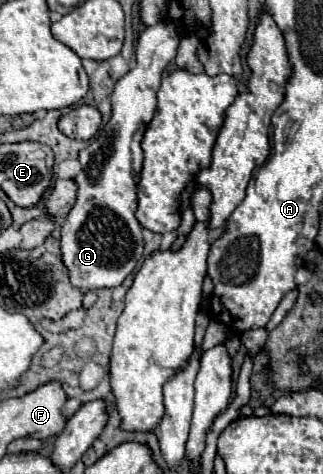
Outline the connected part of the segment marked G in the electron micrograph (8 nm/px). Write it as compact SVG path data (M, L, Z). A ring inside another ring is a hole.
M159 21L141 33L135 49L137 67L117 81L111 95L113 115L109 123L91 145L79 153L83 165L81 173L75 177L79 193L77 203L61 227L61 253L71 283L83 291L119 287L143 257L143 233L135 217L137 183L143 167L141 141L155 115L161 75L175 57L177 45L179 33L175 25L167 25L167 21Z

